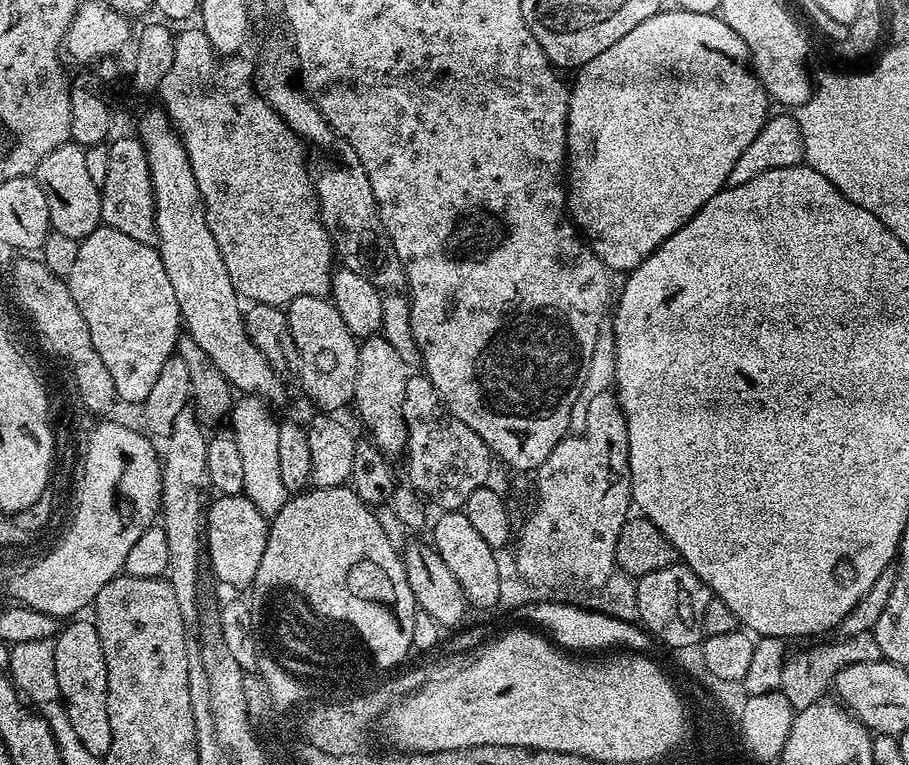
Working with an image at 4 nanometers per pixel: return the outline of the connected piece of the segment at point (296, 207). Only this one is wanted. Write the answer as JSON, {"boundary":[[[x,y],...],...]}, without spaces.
{"boundary":[[[192,26],[181,27],[184,29],[175,33],[174,62],[171,63],[166,78],[163,78],[161,82],[158,98],[164,103],[162,111],[168,117],[180,141],[184,143],[184,149],[190,158],[196,191],[200,192],[204,199],[206,222],[210,226],[210,234],[214,234],[214,242],[218,242],[218,254],[222,254],[222,262],[226,262],[226,274],[230,274],[230,282],[234,286],[237,296],[248,302],[278,304],[281,306],[286,306],[294,298],[302,298],[303,296],[327,297],[332,291],[334,249],[332,240],[328,237],[323,222],[320,221],[320,206],[316,203],[313,177],[310,172],[308,176],[308,168],[304,165],[305,145],[300,137],[296,135],[295,130],[290,126],[286,126],[284,119],[264,99],[261,89],[254,79],[254,72],[252,76],[251,62],[243,60],[243,55],[240,54],[222,58],[220,53],[214,50],[214,46],[210,46],[210,38],[206,38],[203,28],[199,26],[188,27]]]}

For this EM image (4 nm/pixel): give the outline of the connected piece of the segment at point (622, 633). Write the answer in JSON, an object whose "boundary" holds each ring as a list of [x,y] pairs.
{"boundary":[[[539,600],[522,605],[516,610],[520,619],[532,622],[535,627],[544,631],[549,639],[561,649],[570,652],[594,650],[593,653],[610,652],[625,648],[627,651],[646,652],[652,643],[651,636],[637,623],[611,617],[600,611],[580,608],[564,602],[545,602]]]}

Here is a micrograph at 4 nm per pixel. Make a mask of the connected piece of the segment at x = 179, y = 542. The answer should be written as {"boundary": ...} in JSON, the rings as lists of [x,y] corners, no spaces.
{"boundary":[[[194,420],[177,421],[170,437],[165,439],[165,452],[162,452],[160,477],[160,527],[169,543],[169,561],[166,578],[174,587],[174,596],[182,602],[197,601],[198,564],[202,562],[202,531],[204,528],[204,501],[202,494],[208,488],[206,470],[206,450],[208,440],[203,427]]]}

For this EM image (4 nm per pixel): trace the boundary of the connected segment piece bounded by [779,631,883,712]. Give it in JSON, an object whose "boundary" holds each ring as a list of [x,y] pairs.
{"boundary":[[[873,631],[841,637],[836,642],[818,644],[806,652],[792,653],[785,659],[779,691],[790,702],[794,711],[806,709],[825,697],[825,692],[835,681],[836,675],[848,665],[874,662],[883,659],[881,647]]]}

